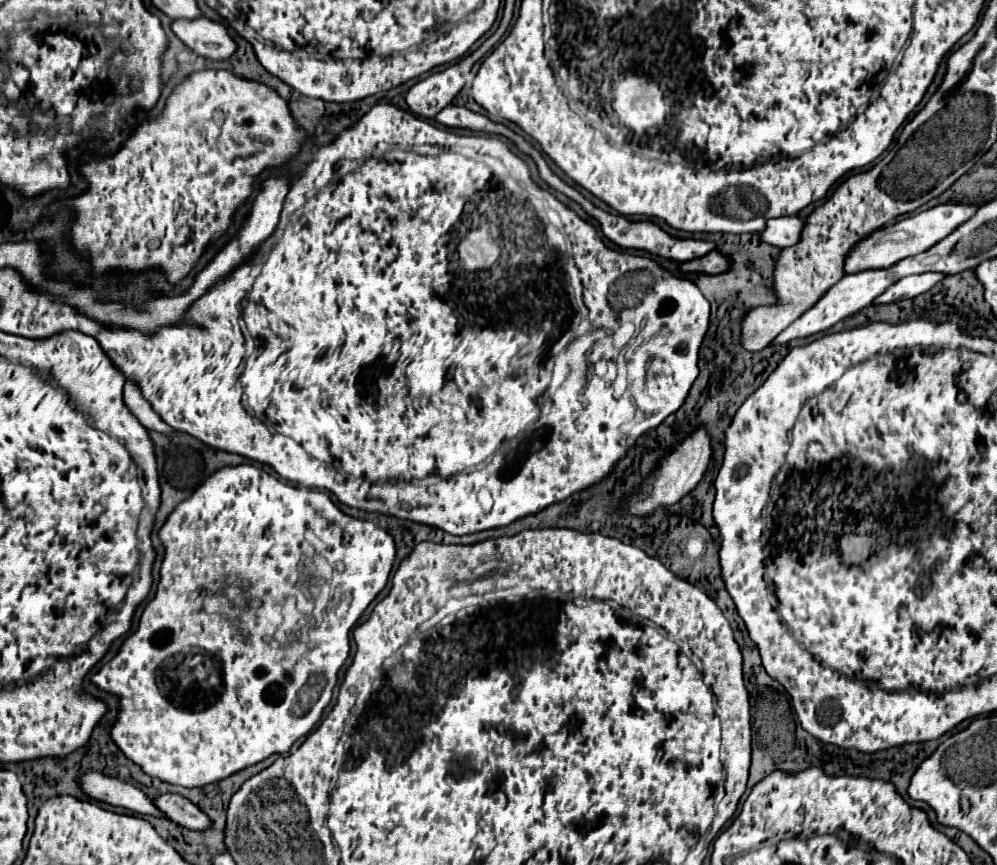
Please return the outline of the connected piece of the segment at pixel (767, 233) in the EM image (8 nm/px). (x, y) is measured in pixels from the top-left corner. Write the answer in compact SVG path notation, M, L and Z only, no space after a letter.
M784 215L778 219L770 219L766 223L766 229L762 231L762 239L766 239L766 243L774 243L776 247L792 247L800 241L802 237L802 229L804 229L806 221L798 215Z

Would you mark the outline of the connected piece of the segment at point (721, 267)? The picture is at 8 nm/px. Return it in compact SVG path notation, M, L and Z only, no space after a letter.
M718 249L698 257L698 259L692 259L692 261L686 261L684 265L680 265L682 271L686 273L692 273L692 271L700 271L700 273L708 273L708 275L718 275L718 273L726 273L728 269L732 267L732 261L720 253Z

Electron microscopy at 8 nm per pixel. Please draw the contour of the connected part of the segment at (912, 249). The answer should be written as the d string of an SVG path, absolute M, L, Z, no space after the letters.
M944 203L944 205L936 205L928 211L910 215L910 217L906 217L906 219L894 223L894 225L876 229L866 239L862 239L856 247L852 247L850 255L846 257L844 271L846 273L858 273L858 271L864 271L864 269L884 269L884 267L890 267L890 265L894 265L896 261L900 261L904 257L928 251L938 241L942 241L946 235L956 231L962 223L966 223L978 209L980 209L980 205Z

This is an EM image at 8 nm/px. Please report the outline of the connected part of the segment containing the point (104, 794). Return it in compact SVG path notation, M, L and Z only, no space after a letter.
M86 773L80 777L82 789L104 803L110 803L114 807L124 807L130 809L134 813L142 813L142 815L154 815L154 817L166 817L154 801L150 801L138 787L124 783L120 779L114 777L106 777L102 773Z

